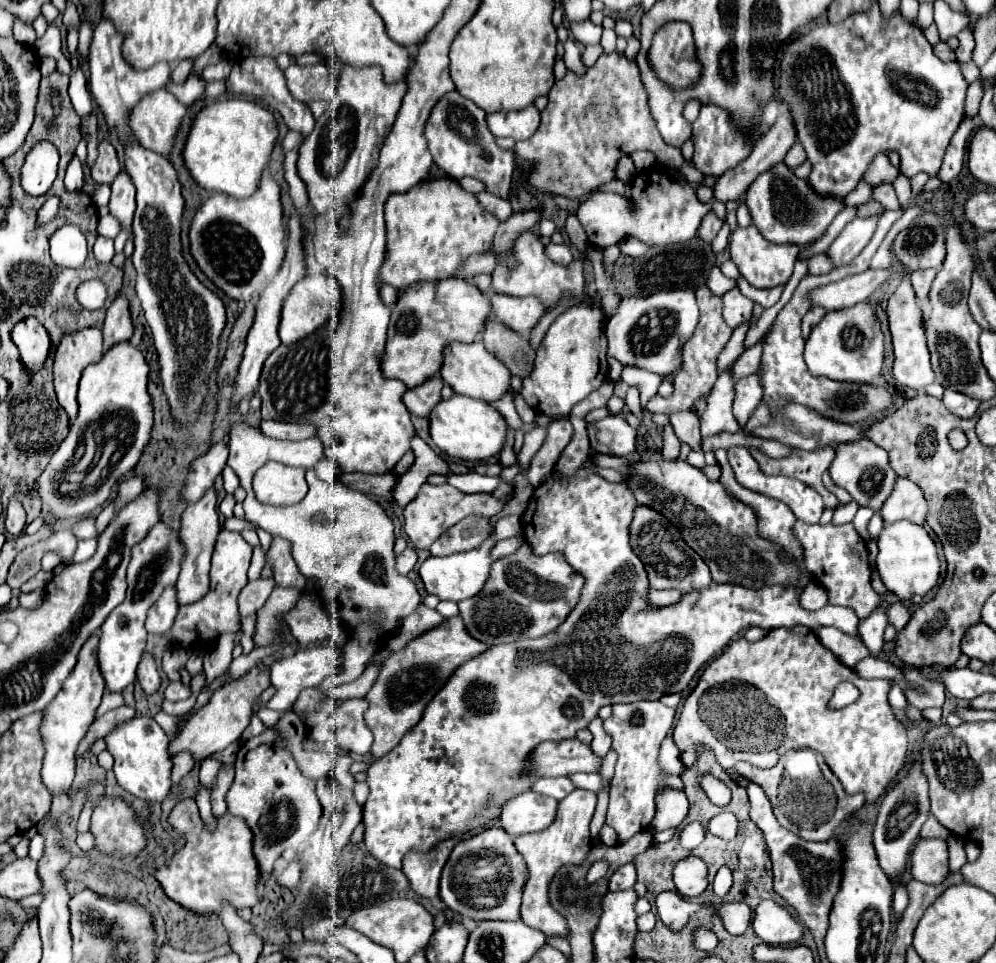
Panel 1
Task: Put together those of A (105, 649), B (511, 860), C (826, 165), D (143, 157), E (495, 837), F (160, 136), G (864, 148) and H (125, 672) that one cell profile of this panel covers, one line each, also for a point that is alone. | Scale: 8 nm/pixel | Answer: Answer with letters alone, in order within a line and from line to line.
A H
B E
C G
D
F

